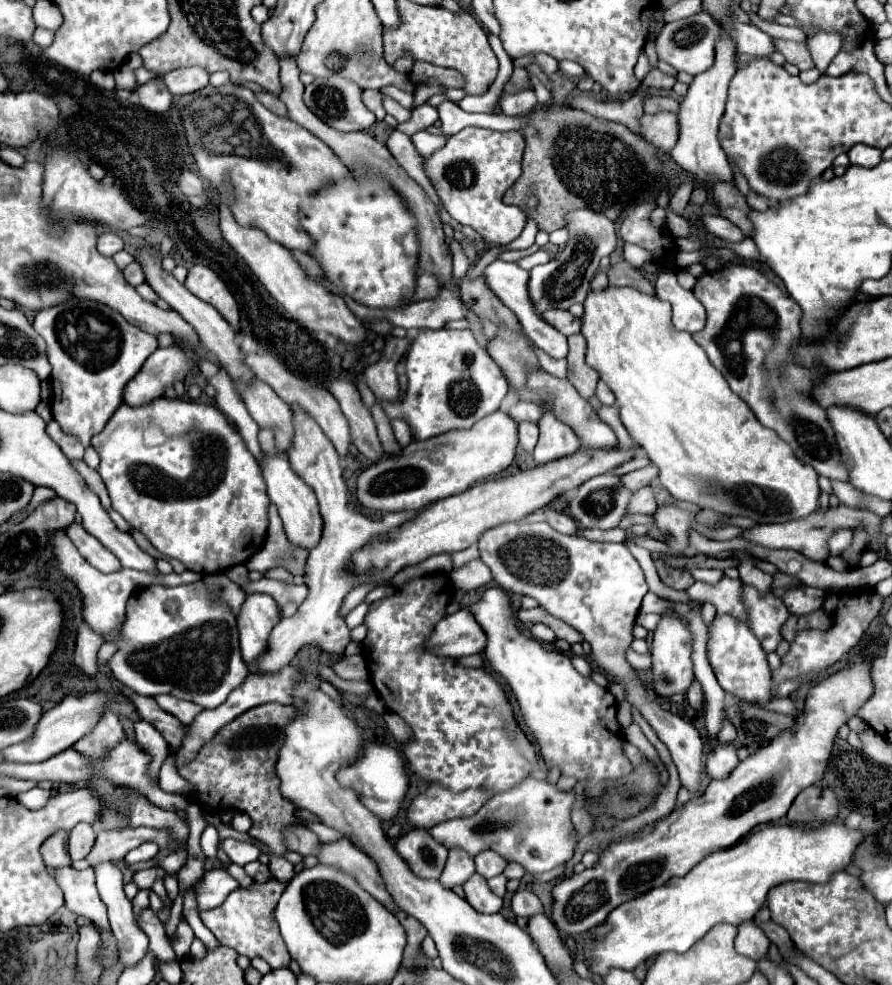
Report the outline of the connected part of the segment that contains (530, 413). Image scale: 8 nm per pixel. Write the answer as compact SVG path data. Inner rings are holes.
M516 401L508 411L506 411L514 421L532 421L532 423L536 423L538 419L540 419L540 415L542 415L542 411L540 411L540 407L538 405L532 405L530 401Z

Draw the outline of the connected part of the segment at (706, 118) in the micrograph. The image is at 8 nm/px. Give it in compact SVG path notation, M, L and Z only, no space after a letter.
M722 31L724 37L716 43L716 61L714 65L696 75L686 97L680 103L678 111L678 123L680 123L680 137L676 147L670 151L672 159L686 171L696 175L698 179L710 183L712 179L722 179L722 181L732 181L732 171L726 161L726 153L718 143L718 123L720 117L724 115L724 103L726 103L726 91L728 83L736 73L734 61L736 61L736 45L728 37L726 31Z

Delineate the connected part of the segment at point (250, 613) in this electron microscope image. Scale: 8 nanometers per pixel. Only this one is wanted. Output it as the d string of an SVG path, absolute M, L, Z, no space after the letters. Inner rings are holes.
M252 593L246 595L236 619L240 631L242 657L246 663L250 663L266 651L266 639L272 627L280 621L278 605L270 595Z

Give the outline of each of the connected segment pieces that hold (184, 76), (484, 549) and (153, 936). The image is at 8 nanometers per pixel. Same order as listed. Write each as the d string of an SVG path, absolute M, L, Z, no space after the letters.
M186 67L186 69L170 71L170 73L162 75L160 79L164 81L164 85L168 87L168 91L172 95L186 95L186 93L194 93L194 91L206 87L208 77L210 75L200 67Z
M510 521L496 525L496 529L488 529L480 537L478 549L480 559L490 567L494 581L504 591L534 597L540 607L582 633L584 641L590 645L594 665L614 679L614 683L622 685L630 705L642 713L656 731L658 739L670 749L682 785L700 795L706 785L706 777L702 763L702 739L698 731L678 715L664 711L658 701L652 701L648 697L648 689L638 677L638 671L626 661L626 651L634 641L634 621L640 611L642 597L648 593L644 573L626 545L562 535L548 523L528 525L526 521Z
M144 911L144 913L140 915L142 931L148 935L148 939L150 939L150 949L154 951L156 959L170 963L170 961L176 959L176 955L174 955L174 951L172 951L172 945L170 945L170 941L168 941L168 935L166 935L164 927L162 927L160 923L156 923L156 921L158 921L158 917L156 917L154 911Z

